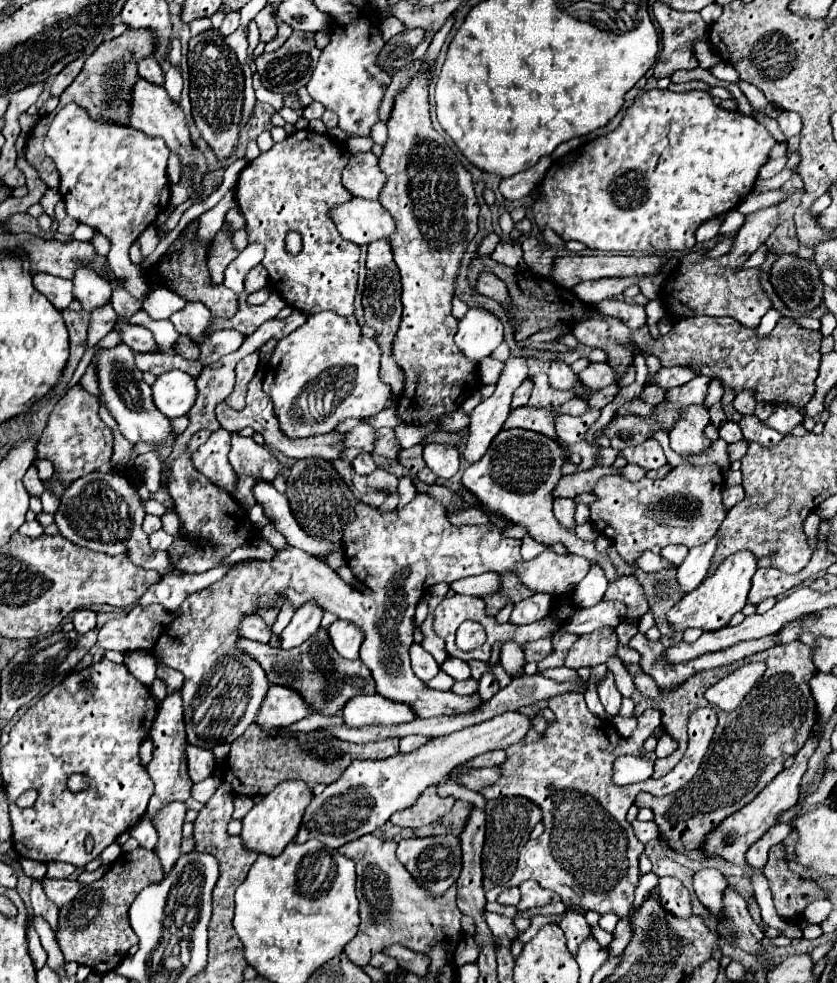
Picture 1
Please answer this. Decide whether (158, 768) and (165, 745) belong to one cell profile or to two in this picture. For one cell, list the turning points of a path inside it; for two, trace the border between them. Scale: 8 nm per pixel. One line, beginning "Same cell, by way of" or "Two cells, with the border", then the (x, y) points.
Same cell, by way of (163, 757)

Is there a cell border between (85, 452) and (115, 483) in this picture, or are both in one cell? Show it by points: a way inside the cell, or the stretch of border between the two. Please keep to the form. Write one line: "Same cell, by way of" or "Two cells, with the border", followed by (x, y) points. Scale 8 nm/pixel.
Two cells, with the border (66, 487), (69, 487), (73, 482), (75, 482), (75, 480), (79, 480), (79, 478), (87, 476), (87, 474), (110, 474), (116, 471)

